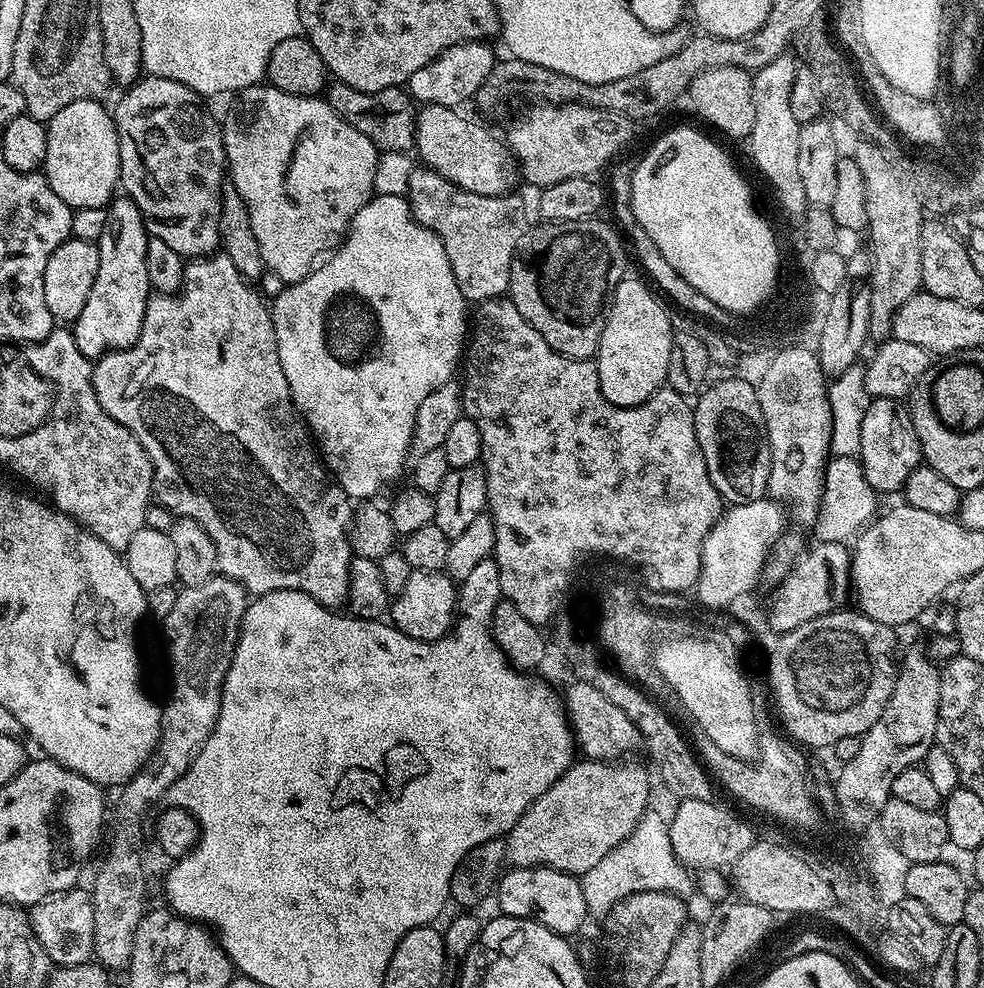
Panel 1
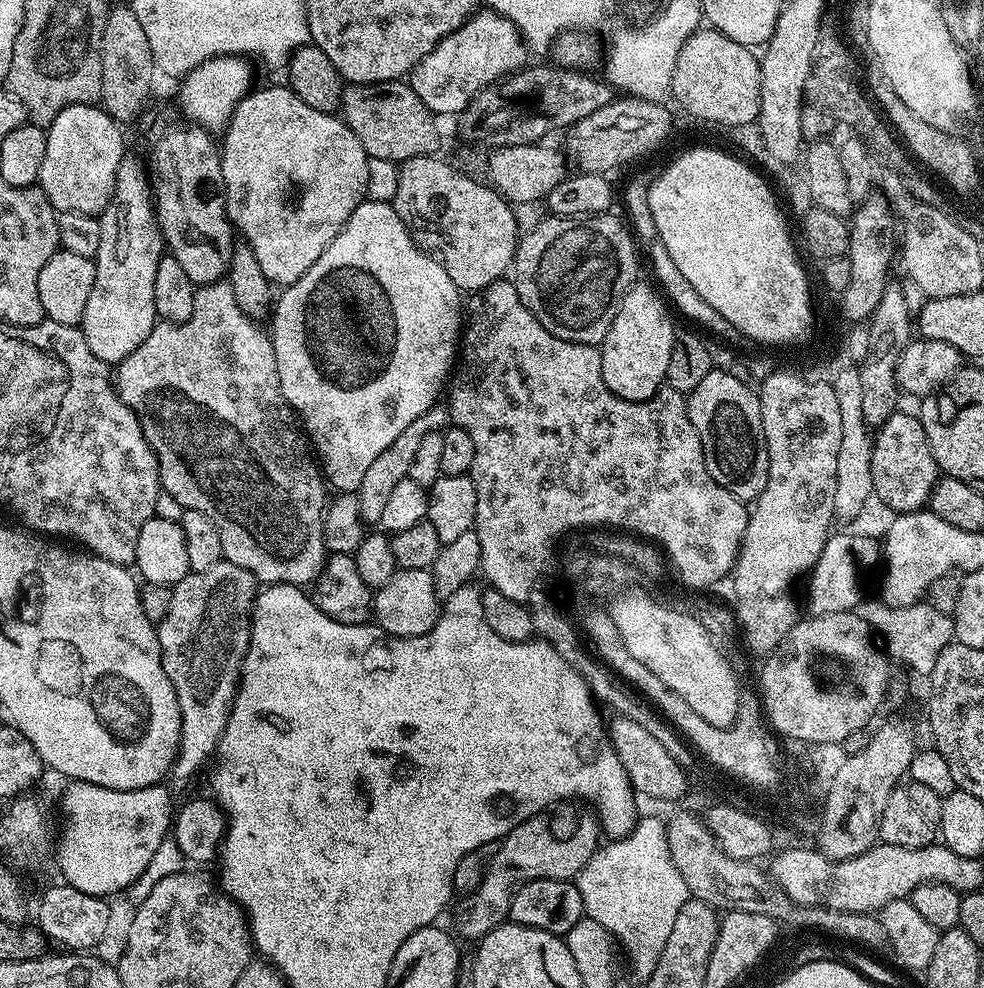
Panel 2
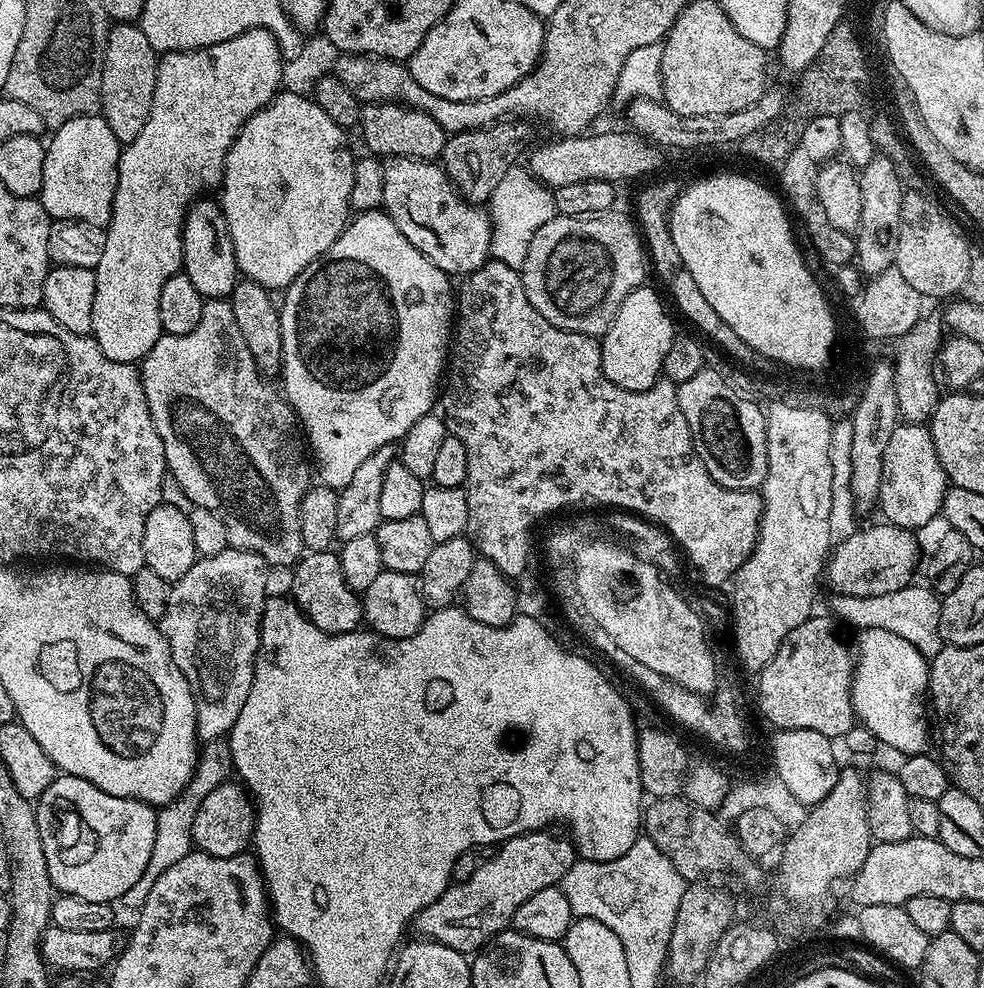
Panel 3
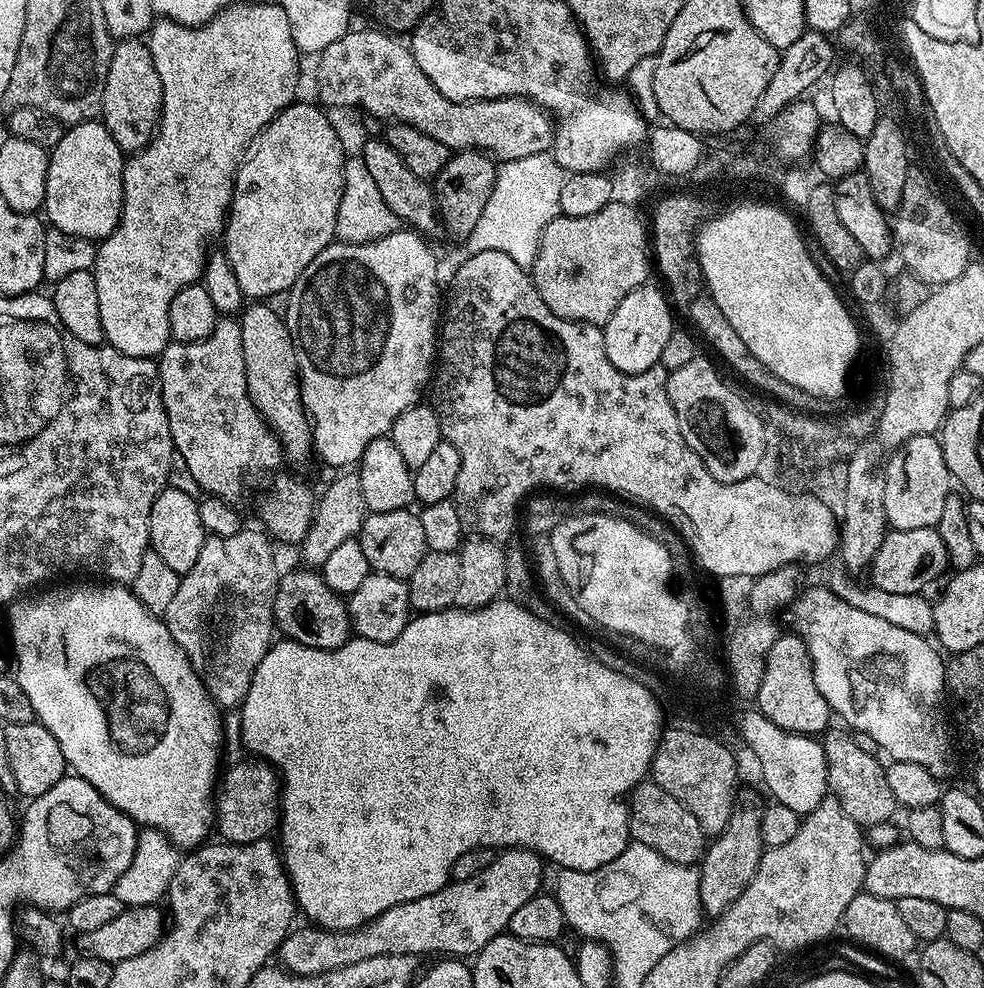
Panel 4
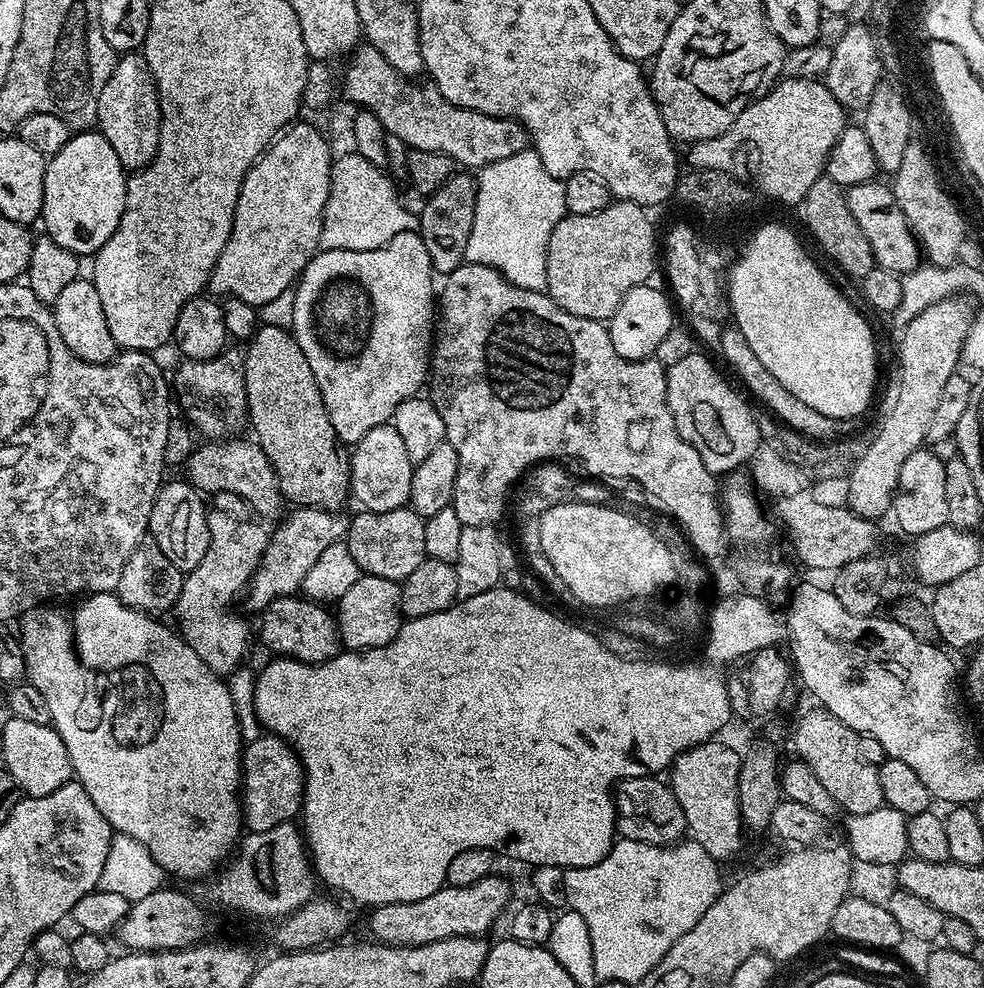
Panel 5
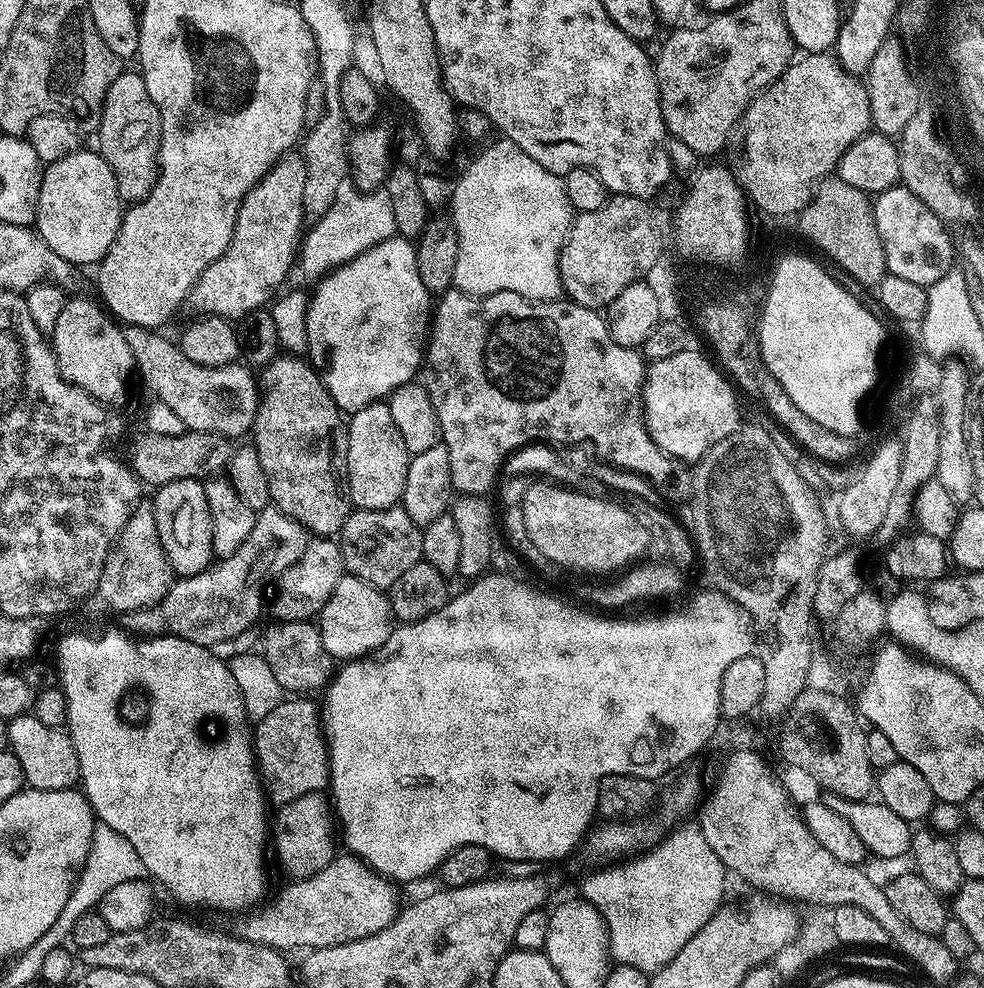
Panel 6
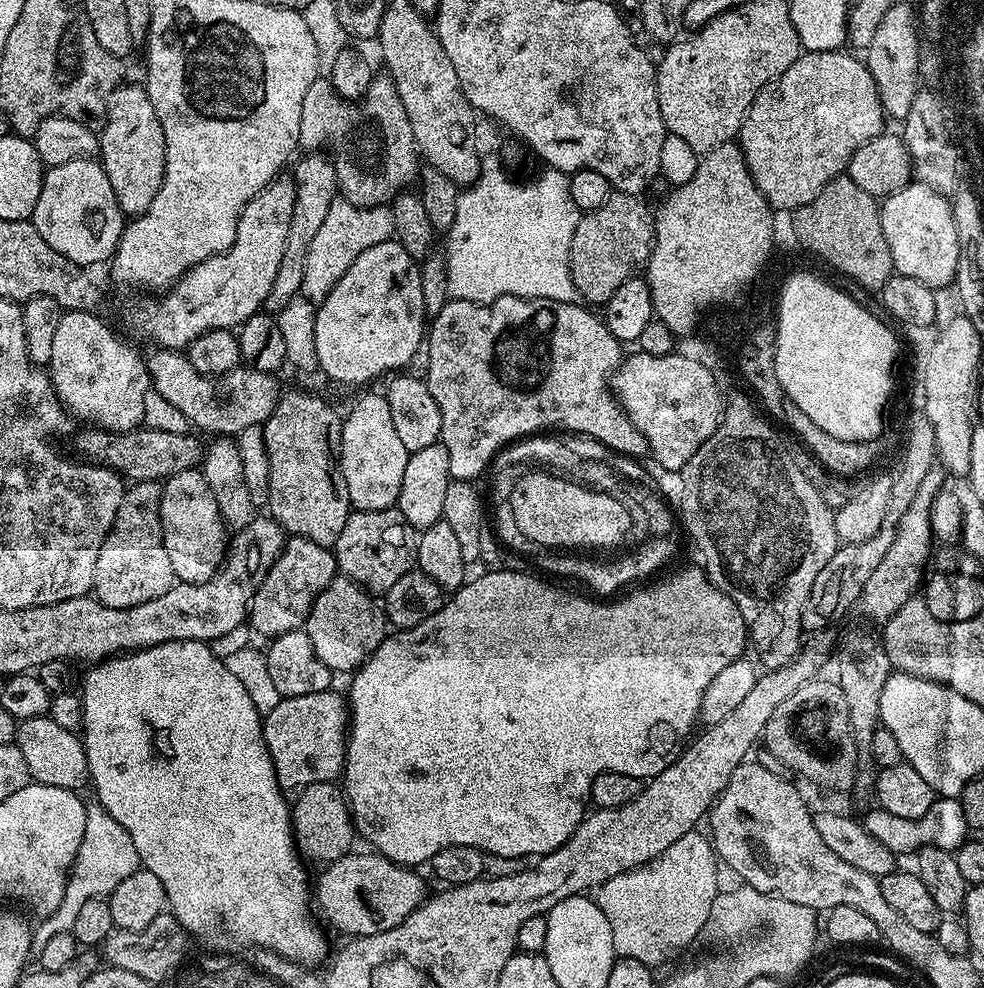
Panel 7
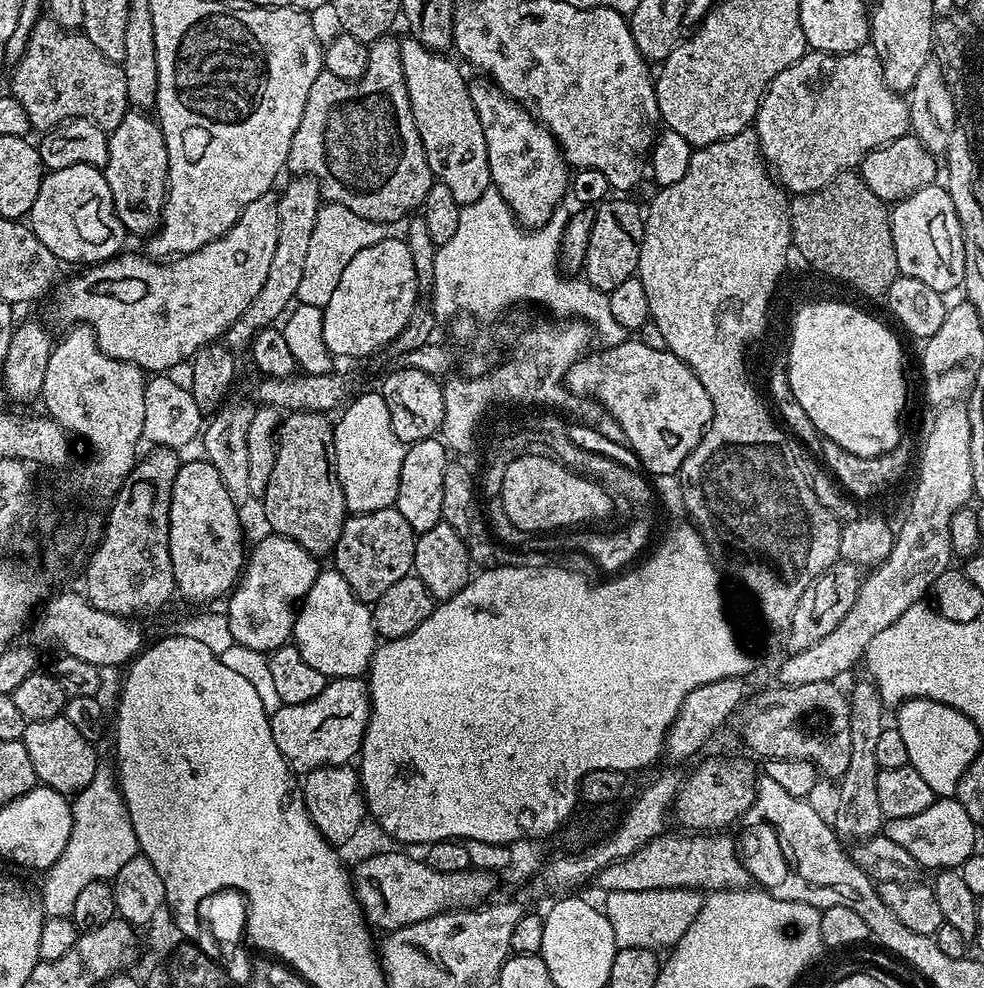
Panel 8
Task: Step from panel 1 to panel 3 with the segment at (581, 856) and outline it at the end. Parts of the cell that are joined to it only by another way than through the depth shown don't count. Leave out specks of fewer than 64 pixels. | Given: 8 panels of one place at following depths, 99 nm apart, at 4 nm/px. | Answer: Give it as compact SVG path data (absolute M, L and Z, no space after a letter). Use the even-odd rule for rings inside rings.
M537 830L515 836L497 847L494 858L478 870L466 882L451 883L426 910L416 916L414 928L425 940L437 940L442 946L450 946L465 954L475 954L505 931L514 918L514 910L526 902L526 898L538 894L538 890L555 888L563 880L566 870L578 853L567 839L551 836L551 831Z

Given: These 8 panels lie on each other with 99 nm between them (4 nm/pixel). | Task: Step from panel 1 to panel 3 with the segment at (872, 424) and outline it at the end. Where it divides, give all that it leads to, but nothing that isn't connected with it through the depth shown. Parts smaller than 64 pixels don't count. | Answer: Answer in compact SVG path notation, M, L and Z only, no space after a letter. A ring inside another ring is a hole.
M924 422L897 423L882 458L878 508L884 511L883 519L887 523L897 524L899 528L924 528L935 516L941 515L944 495L949 487L950 481L942 470L938 450L934 450L931 427Z

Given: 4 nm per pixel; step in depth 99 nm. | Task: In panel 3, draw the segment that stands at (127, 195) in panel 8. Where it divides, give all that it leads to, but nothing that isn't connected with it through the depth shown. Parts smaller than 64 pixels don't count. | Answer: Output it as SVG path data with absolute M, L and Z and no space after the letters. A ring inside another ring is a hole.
M116 22L109 27L106 38L106 50L102 62L102 90L100 91L100 112L104 121L114 130L114 138L118 138L121 145L134 142L146 126L146 118L150 118L150 106L154 98L154 86L156 85L156 66L158 54L154 46L150 46L150 38L146 38L144 31L136 22Z

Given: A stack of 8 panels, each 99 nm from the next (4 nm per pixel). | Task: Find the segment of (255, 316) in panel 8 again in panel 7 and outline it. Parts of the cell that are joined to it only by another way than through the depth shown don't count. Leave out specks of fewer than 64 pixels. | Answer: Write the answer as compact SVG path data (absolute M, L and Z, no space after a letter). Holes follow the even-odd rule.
M304 154L298 160L295 161L296 197L294 214L290 214L290 234L286 234L286 250L282 250L282 262L278 266L278 275L274 277L274 286L270 286L270 294L264 299L264 308L272 314L280 312L286 302L300 295L302 278L306 275L306 253L310 250L310 241L318 235L318 229L322 227L322 221L330 210L330 202L338 199L336 166L327 155Z

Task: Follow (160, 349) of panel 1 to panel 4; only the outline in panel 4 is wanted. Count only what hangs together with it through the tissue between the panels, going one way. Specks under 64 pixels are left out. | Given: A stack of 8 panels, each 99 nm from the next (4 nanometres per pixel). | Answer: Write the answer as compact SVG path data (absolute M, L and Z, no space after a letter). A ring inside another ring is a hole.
M217 319L214 330L202 342L186 342L185 344L168 343L158 357L158 367L160 370L160 400L164 404L164 409L170 422L173 449L182 455L188 469L194 474L194 479L200 487L201 493L217 496L218 498L222 498L226 503L235 505L237 503L236 500L243 498L244 487L248 483L254 483L256 476L262 475L263 472L273 471L272 473L275 473L277 471L275 468L280 463L285 463L286 457L284 455L284 448L280 445L280 439L276 437L276 433L272 431L270 425L264 420L264 415L257 410L248 393L248 387L246 386L246 362L242 362L242 330L240 329L239 319Z

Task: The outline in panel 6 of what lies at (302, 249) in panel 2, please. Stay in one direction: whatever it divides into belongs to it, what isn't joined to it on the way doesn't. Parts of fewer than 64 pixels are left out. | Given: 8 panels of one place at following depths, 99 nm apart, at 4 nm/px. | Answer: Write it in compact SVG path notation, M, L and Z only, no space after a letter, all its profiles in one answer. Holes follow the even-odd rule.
M289 154L268 171L244 195L234 226L230 246L198 278L194 289L209 316L239 321L241 316L263 308L285 287L284 279L294 268L306 228L302 194L306 191L306 166L303 155Z

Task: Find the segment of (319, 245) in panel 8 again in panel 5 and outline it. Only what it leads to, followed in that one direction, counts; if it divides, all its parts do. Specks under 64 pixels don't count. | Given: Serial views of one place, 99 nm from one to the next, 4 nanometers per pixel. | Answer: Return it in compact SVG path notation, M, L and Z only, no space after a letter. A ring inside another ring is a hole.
M358 153L338 157L332 161L330 194L322 218L321 249L378 250L403 232L417 227L418 216L400 201L397 185L384 168L366 162Z

